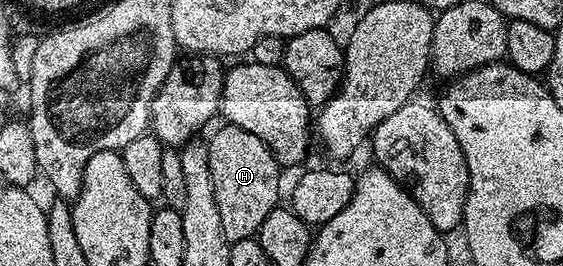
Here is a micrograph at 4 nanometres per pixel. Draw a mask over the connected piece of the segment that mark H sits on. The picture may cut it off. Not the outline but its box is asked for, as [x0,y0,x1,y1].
[206,124,282,244]

